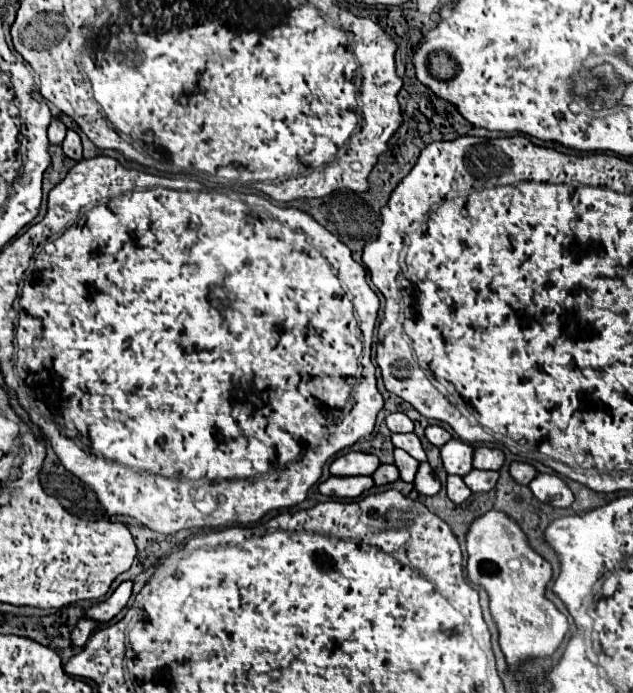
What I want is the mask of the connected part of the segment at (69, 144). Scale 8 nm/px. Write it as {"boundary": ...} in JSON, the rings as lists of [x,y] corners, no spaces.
{"boundary":[[[76,131],[66,133],[66,139],[62,143],[62,151],[66,157],[70,157],[74,161],[82,161],[82,143],[80,143],[80,137]]]}

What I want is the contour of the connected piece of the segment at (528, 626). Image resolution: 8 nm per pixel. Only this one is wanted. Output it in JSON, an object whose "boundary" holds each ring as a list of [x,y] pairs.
{"boundary":[[[492,509],[478,517],[466,535],[468,549],[468,579],[482,585],[490,597],[490,611],[500,631],[500,647],[508,667],[518,667],[520,661],[552,655],[562,643],[568,621],[544,597],[546,585],[552,579],[552,567],[530,545],[524,531],[500,511]]]}

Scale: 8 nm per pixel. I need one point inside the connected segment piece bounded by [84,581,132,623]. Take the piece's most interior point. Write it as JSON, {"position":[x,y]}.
{"position":[101,612]}

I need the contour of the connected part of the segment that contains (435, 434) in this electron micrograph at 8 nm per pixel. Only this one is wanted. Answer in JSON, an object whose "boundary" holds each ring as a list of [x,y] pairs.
{"boundary":[[[430,425],[430,427],[426,427],[424,435],[426,435],[426,439],[428,439],[432,445],[436,445],[436,447],[442,447],[444,443],[448,443],[448,441],[452,439],[452,435],[450,435],[446,429],[438,427],[438,425]]]}

